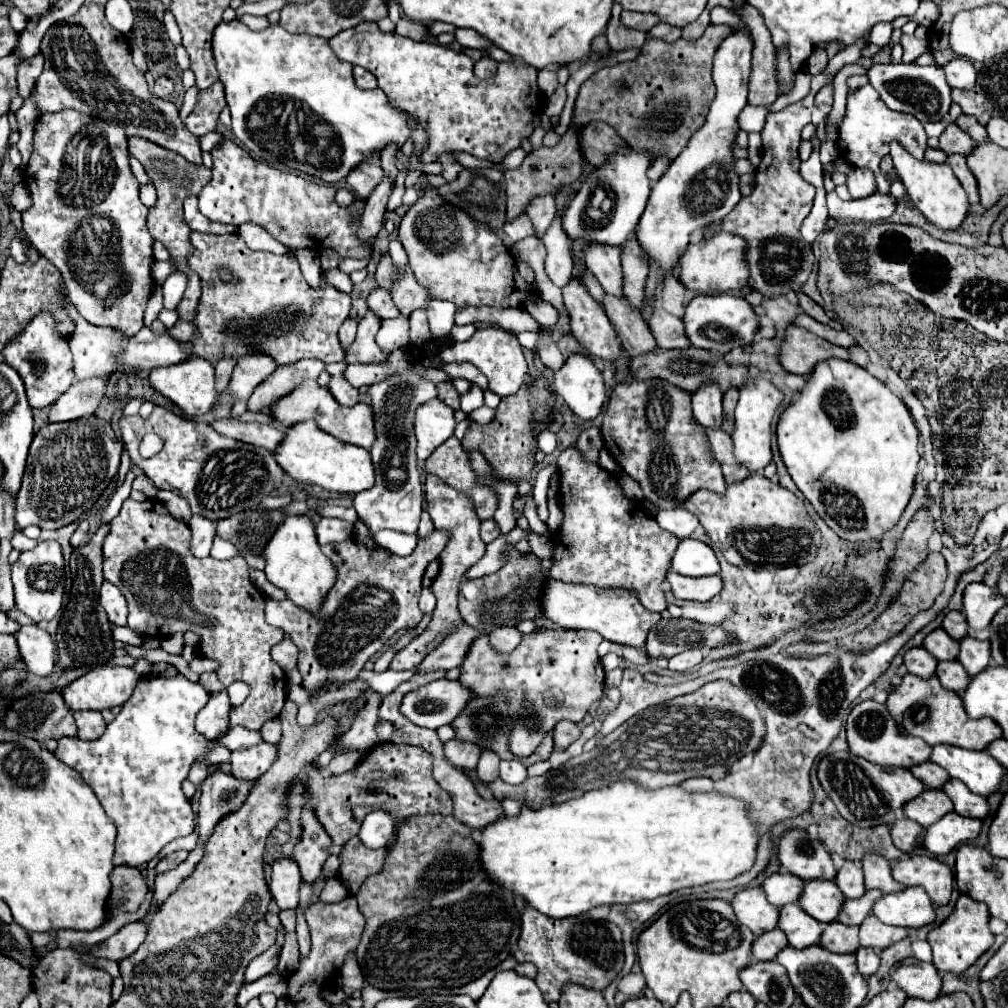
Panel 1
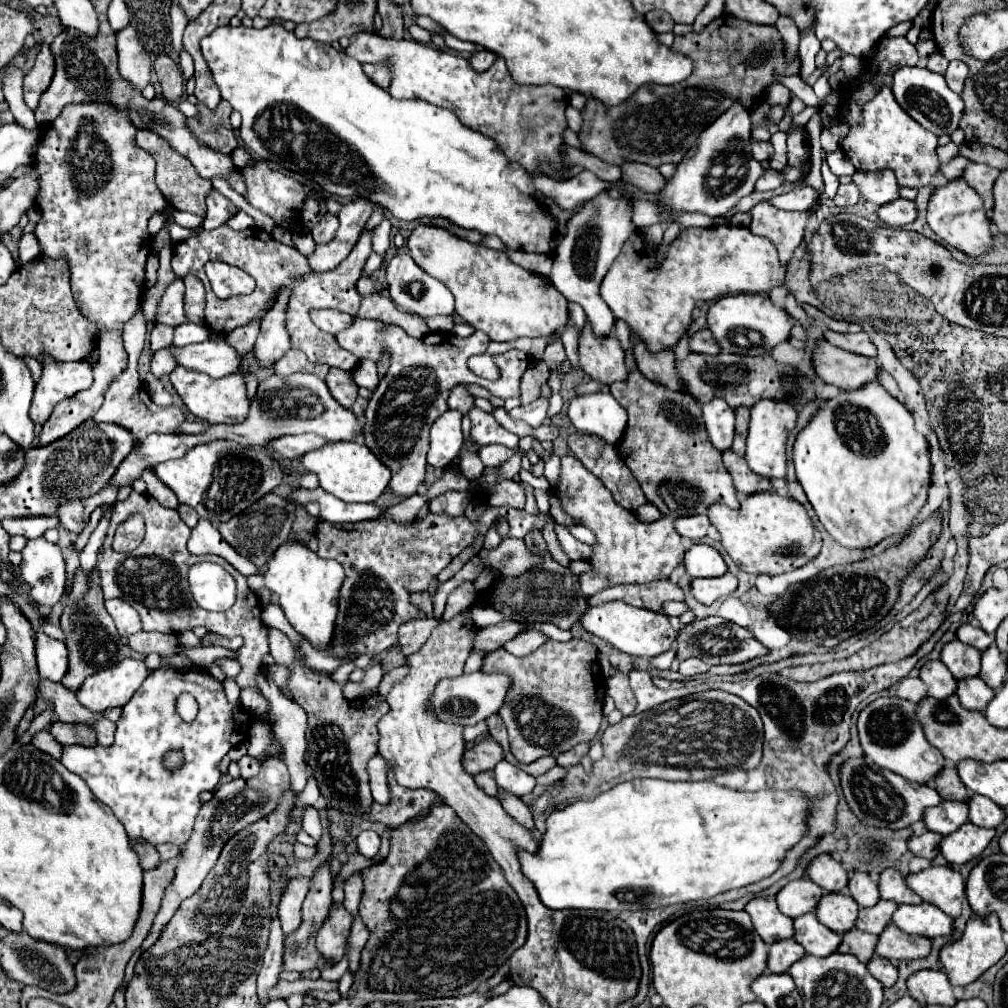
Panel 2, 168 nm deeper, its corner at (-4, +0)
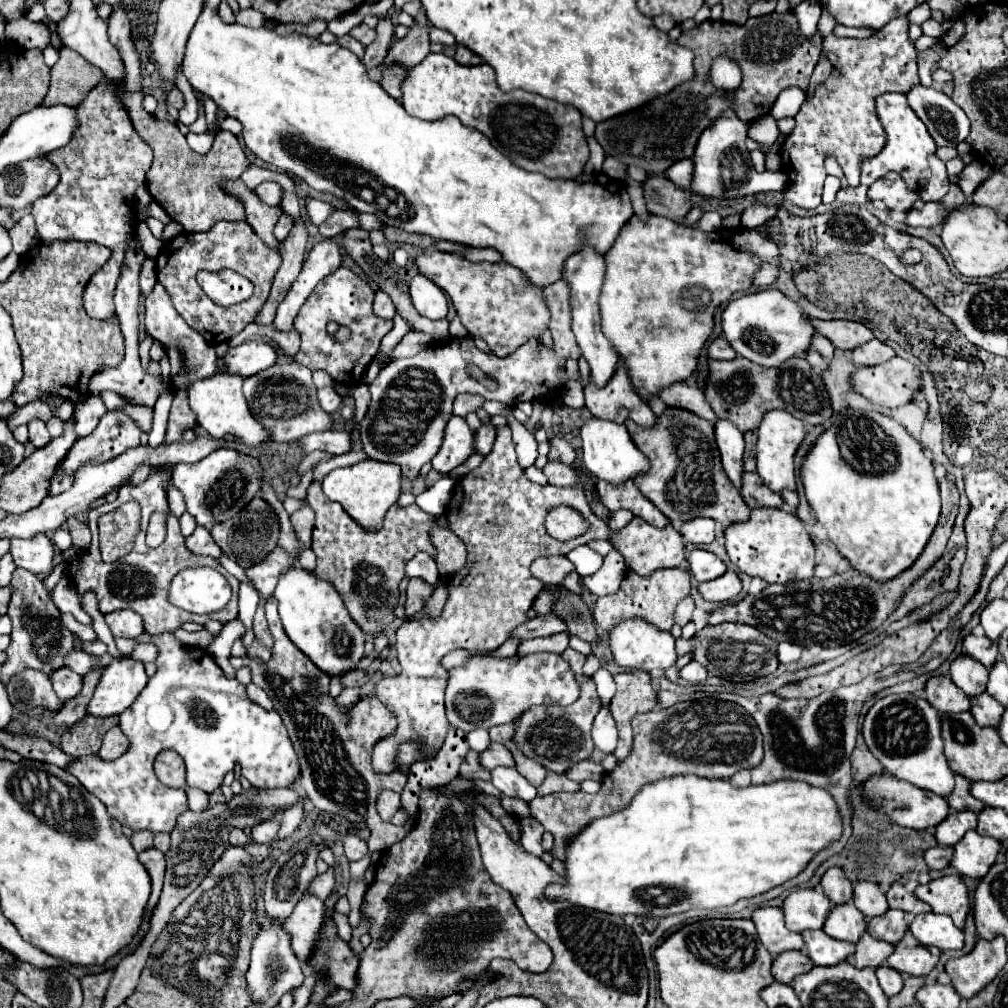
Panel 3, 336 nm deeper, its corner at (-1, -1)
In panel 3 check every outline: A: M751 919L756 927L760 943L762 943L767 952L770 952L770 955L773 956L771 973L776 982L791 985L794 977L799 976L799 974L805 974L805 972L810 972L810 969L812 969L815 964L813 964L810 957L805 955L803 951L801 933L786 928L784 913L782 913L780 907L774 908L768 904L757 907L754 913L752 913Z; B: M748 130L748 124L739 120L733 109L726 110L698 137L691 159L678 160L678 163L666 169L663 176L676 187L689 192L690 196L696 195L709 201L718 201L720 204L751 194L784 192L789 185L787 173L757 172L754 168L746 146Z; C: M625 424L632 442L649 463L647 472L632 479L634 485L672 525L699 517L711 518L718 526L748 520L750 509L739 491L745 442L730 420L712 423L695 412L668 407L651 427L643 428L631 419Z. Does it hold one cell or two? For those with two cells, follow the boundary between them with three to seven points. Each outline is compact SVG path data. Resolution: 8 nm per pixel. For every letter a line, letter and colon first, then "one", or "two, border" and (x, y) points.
A: two, border (802, 949), (786, 949), (773, 957)
B: two, border (691, 159), (692, 172), (690, 175), (689, 191)
C: two, border (714, 423), (713, 436), (718, 451), (718, 459), (726, 477), (738, 489)

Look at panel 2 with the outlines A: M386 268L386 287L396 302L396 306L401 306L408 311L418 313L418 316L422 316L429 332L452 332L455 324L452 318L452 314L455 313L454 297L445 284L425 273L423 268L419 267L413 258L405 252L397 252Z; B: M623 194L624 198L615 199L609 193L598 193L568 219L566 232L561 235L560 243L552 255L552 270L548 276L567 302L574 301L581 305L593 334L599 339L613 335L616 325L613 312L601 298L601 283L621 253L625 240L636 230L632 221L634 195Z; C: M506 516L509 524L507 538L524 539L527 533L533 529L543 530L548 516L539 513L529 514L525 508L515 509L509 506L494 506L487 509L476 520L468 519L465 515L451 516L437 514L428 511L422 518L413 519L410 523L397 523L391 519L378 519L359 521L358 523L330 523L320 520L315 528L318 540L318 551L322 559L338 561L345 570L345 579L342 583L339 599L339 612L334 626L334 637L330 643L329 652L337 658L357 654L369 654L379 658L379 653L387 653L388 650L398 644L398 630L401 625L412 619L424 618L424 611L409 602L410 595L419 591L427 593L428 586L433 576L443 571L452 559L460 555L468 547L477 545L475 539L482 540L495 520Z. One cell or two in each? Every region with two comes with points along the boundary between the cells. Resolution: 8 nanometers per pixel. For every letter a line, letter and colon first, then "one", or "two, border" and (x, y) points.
A: two, border (422, 316), (437, 315), (451, 316)
B: one
C: one

